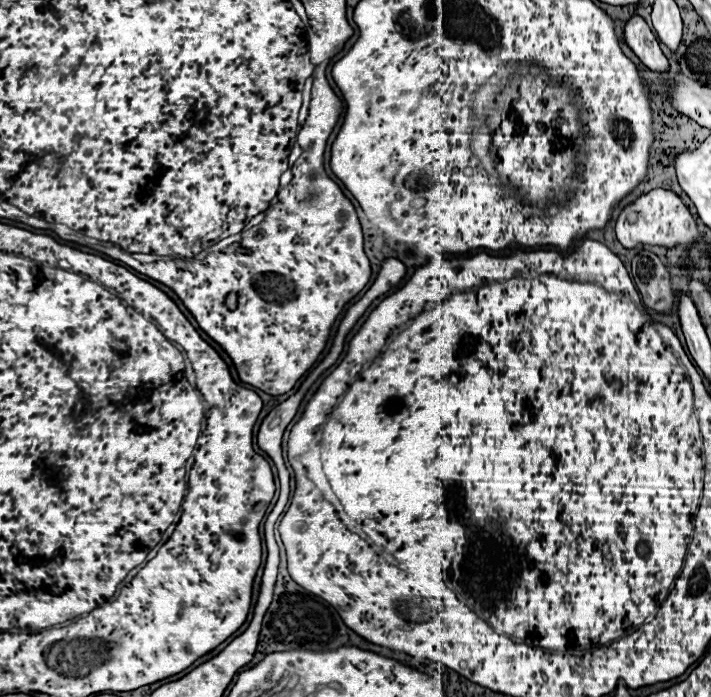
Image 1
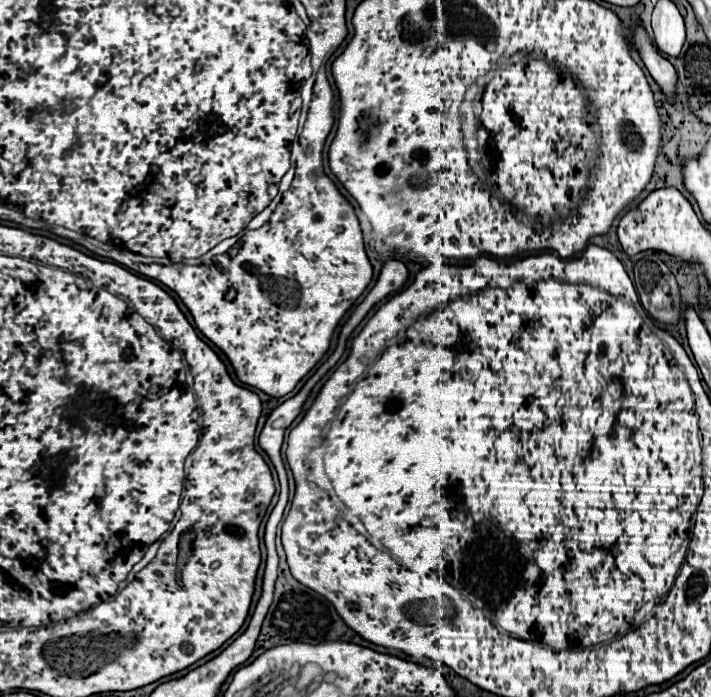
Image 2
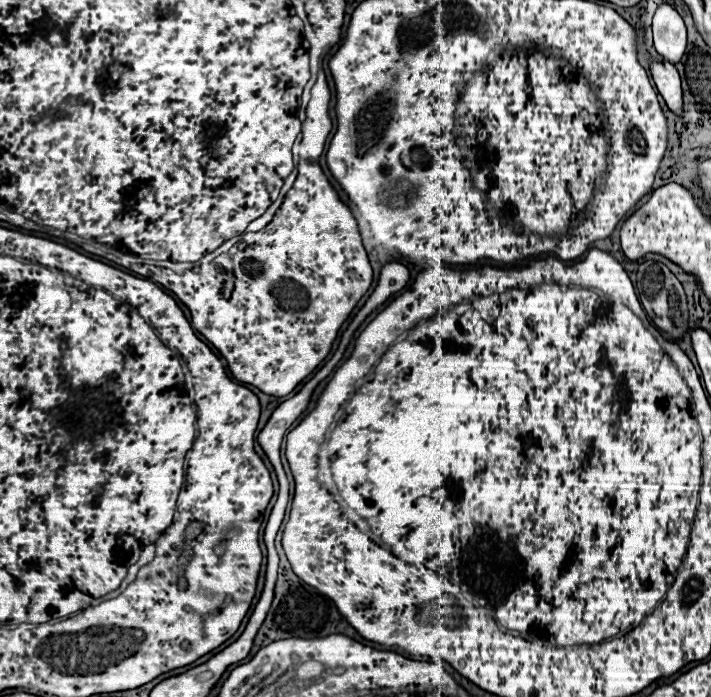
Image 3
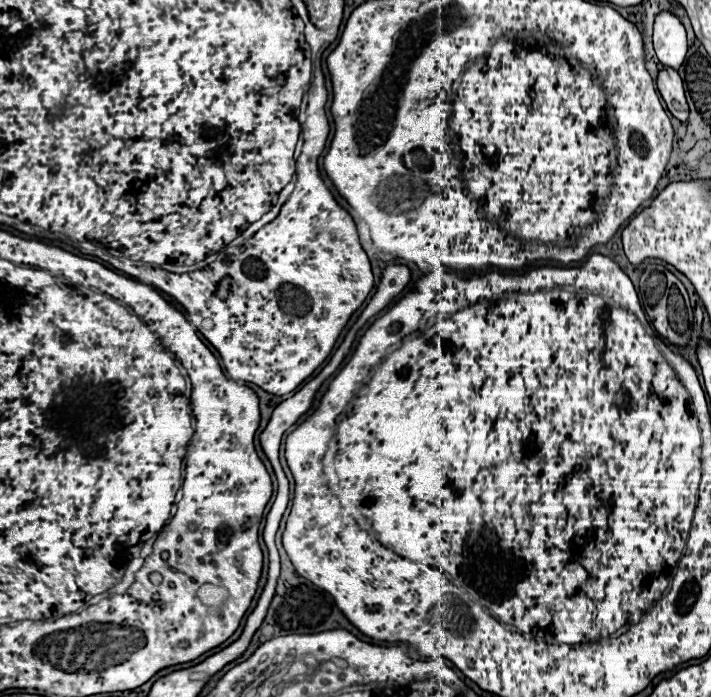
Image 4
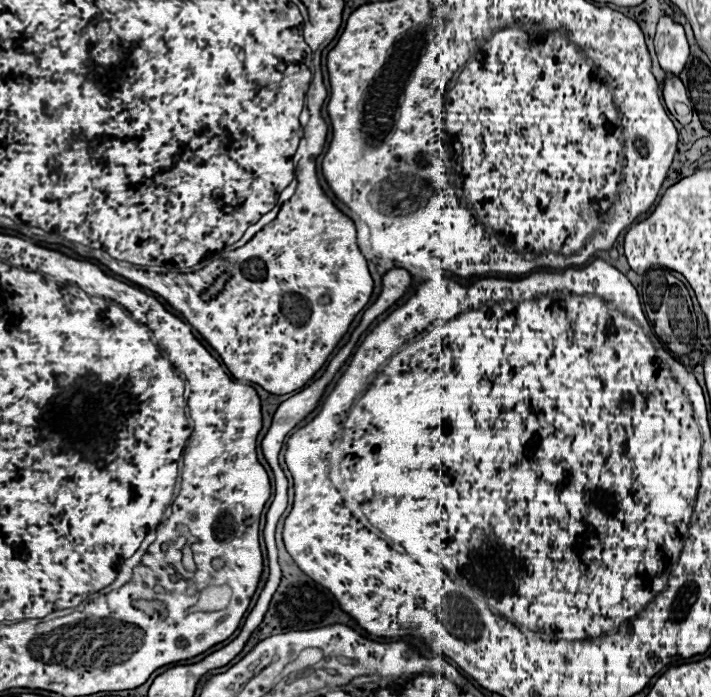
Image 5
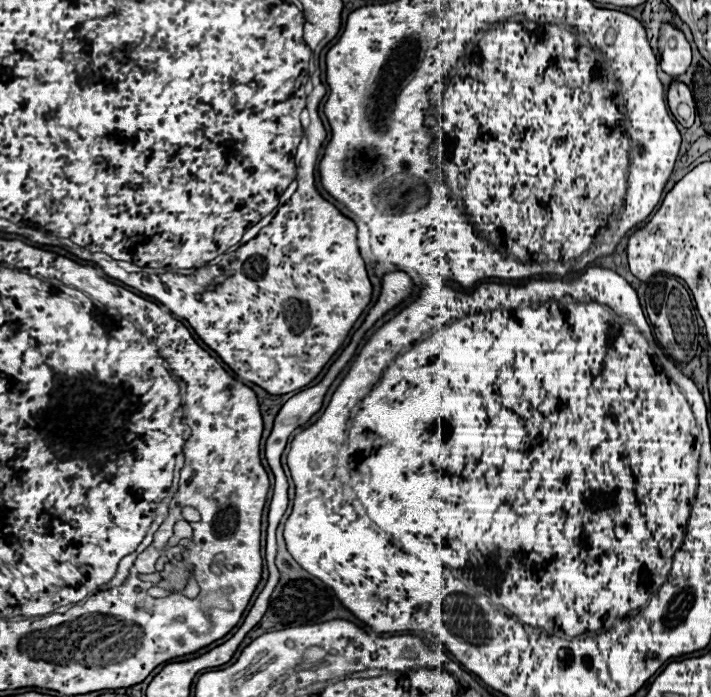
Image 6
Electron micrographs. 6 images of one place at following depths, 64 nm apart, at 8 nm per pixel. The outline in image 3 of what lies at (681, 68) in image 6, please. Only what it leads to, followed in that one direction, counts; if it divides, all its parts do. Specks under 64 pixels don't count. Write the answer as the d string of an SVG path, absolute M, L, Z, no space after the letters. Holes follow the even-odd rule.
M662 4L652 22L654 30L654 48L664 62L678 64L686 52L686 26L682 16L672 6Z

